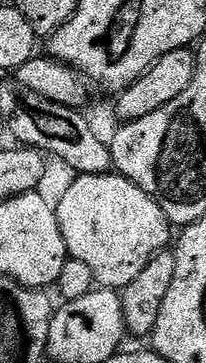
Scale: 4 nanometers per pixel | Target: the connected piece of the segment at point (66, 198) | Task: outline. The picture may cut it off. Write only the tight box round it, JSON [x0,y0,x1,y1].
[54,175,172,288]

